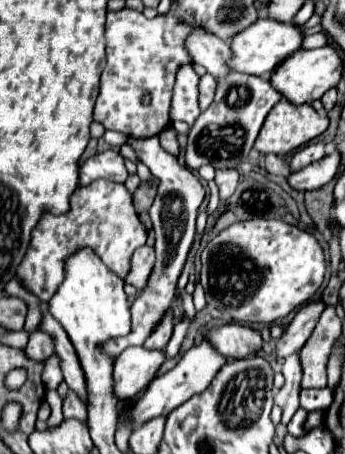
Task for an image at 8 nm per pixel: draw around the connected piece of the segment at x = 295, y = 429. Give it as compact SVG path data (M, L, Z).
M299 408L293 416L293 420L290 420L287 425L287 431L295 437L304 436L308 433L308 430L304 428L305 420L307 420L307 412L303 408Z

